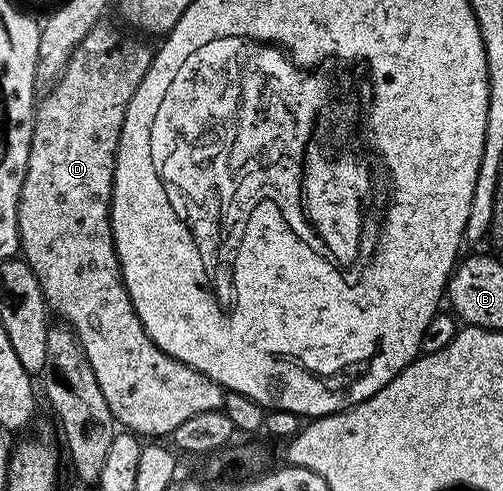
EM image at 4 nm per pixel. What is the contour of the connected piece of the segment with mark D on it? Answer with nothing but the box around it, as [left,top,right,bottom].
[18,20,226,440]

